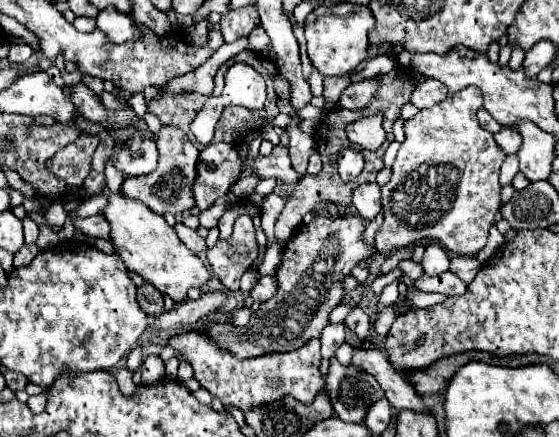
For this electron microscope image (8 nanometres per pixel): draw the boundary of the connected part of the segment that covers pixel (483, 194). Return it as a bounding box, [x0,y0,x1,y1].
[375,87,505,274]

